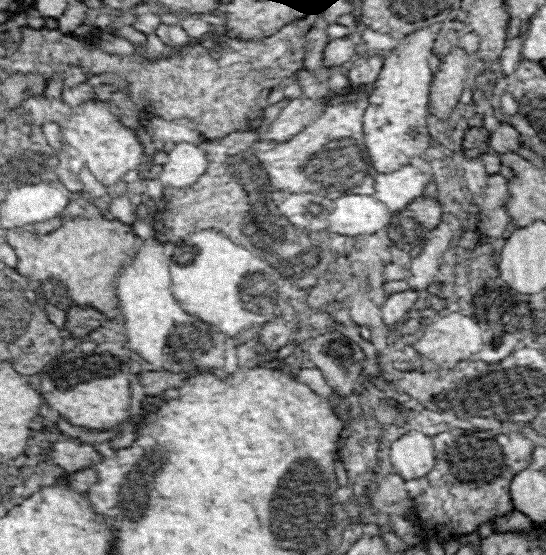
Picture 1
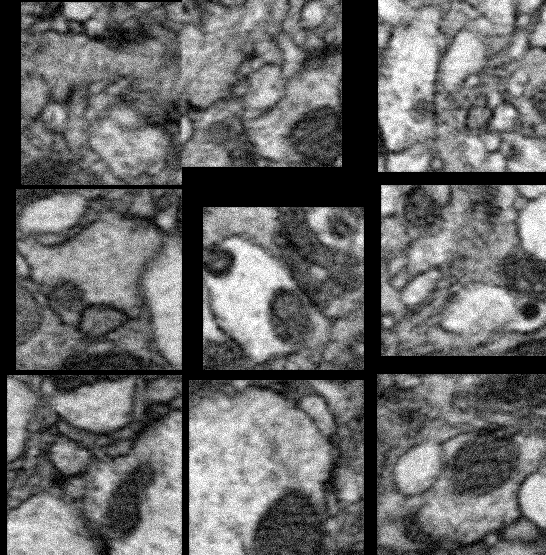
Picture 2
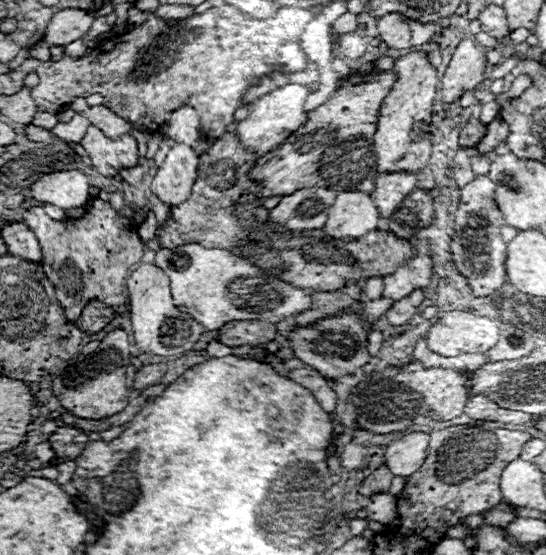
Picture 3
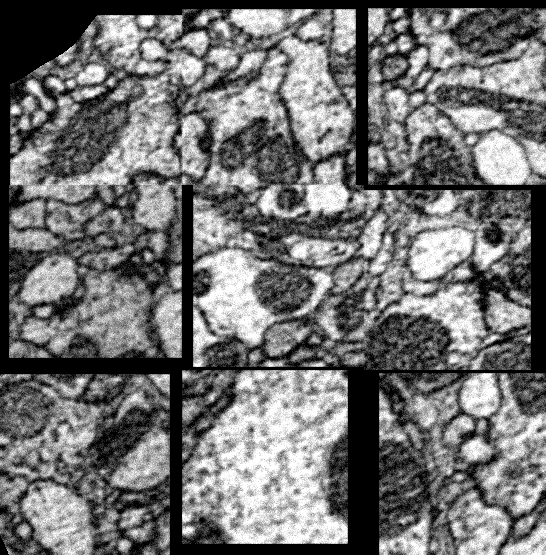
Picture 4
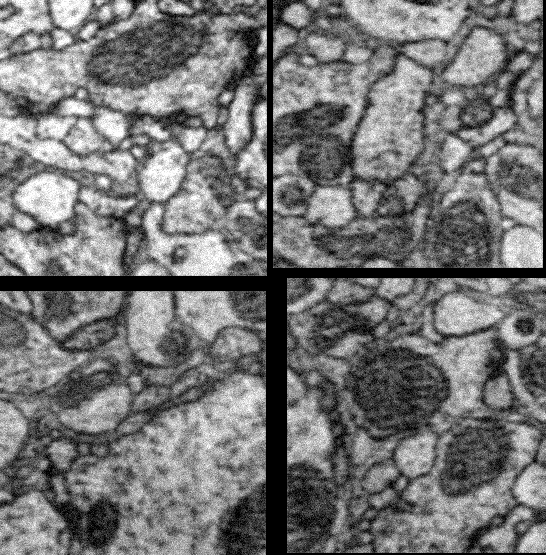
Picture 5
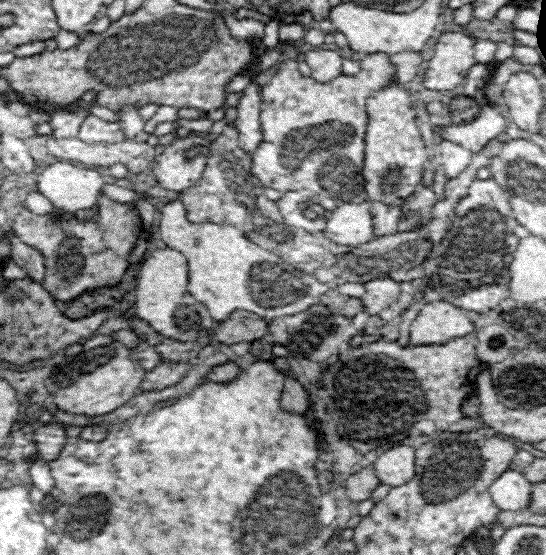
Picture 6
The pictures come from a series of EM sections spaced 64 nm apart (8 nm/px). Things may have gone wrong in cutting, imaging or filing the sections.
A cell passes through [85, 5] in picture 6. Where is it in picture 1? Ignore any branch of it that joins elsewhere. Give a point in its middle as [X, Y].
[51, 1]

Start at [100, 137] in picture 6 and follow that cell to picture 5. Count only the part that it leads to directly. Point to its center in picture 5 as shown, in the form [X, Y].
[82, 138]

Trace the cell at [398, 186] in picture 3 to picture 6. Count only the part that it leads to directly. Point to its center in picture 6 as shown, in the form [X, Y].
[386, 218]

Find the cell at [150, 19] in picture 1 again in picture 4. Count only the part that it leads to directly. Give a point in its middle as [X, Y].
[54, 86]

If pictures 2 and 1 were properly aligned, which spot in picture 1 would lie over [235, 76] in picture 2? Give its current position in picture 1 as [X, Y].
[251, 108]

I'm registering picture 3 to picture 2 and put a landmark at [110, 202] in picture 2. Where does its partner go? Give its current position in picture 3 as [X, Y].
[105, 195]

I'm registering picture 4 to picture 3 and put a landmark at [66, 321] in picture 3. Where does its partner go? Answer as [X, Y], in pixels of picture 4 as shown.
[75, 404]

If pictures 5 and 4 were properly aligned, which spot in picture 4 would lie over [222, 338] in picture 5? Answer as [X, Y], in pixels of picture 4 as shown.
[265, 340]

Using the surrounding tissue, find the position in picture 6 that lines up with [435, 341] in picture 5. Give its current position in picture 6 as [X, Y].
[411, 355]

